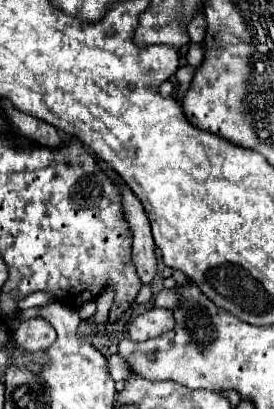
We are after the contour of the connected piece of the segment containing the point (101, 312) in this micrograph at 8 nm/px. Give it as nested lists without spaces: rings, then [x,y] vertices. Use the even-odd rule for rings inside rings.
[[[108,286],[96,300],[96,314],[92,318],[88,318],[86,322],[88,324],[104,324],[108,320],[108,310],[112,306],[112,300],[114,300],[114,290]]]

